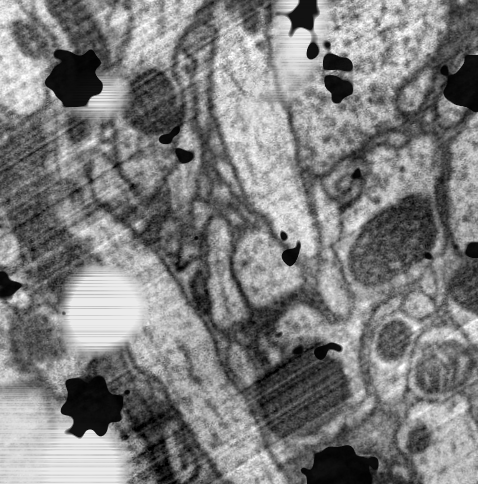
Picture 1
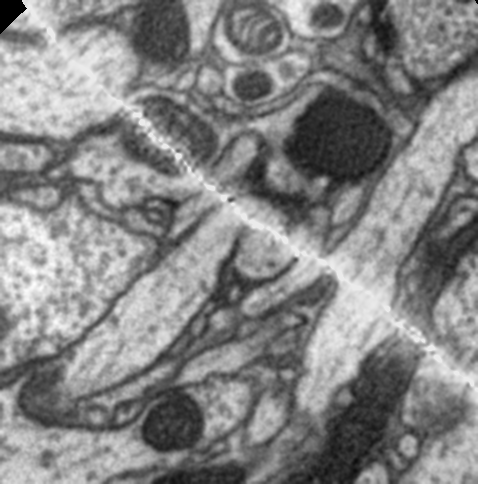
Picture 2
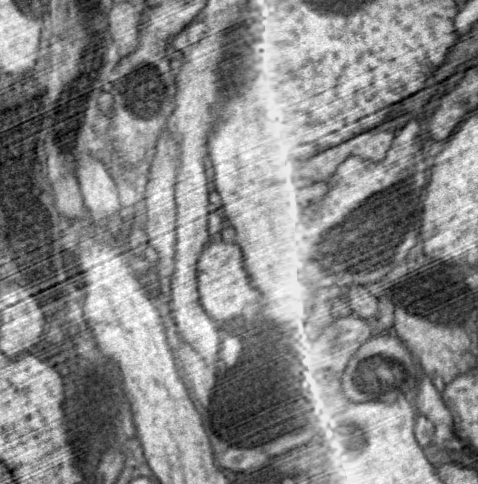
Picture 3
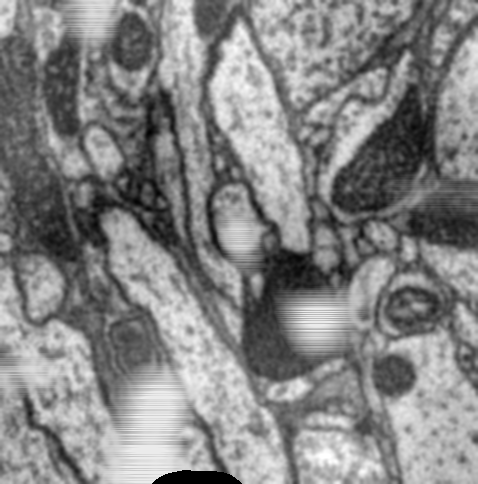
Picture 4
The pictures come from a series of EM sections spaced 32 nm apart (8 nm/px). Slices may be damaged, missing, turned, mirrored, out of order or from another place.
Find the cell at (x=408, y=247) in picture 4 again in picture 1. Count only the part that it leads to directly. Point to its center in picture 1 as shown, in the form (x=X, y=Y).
(x=427, y=282)

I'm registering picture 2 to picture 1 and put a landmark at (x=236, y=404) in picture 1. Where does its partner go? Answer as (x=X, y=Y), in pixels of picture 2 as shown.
(x=383, y=192)

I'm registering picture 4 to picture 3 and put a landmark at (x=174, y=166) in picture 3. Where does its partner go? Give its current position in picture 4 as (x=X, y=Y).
(x=172, y=112)

